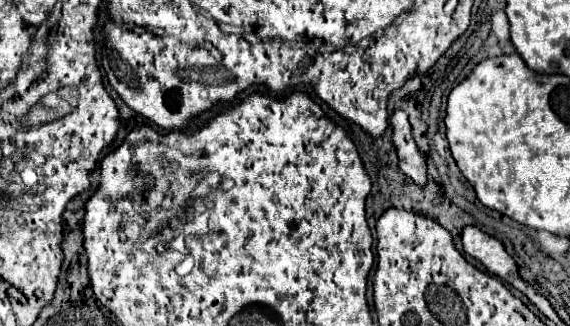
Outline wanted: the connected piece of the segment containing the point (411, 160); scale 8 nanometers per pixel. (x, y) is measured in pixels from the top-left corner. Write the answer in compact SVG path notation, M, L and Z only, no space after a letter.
M399 109L393 111L391 127L393 127L391 143L393 143L393 147L397 151L397 157L399 157L399 169L407 177L411 177L417 185L425 185L427 167L425 167L425 159L417 151L415 141L411 137L411 125L407 121L407 113L399 111Z

